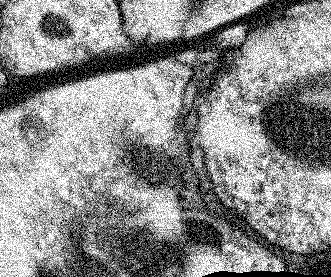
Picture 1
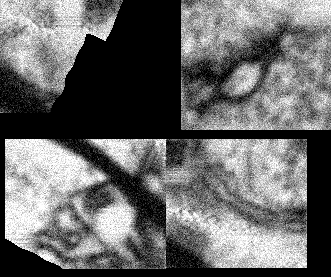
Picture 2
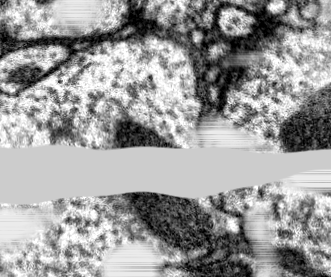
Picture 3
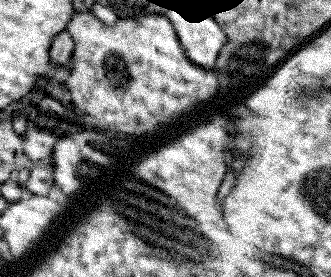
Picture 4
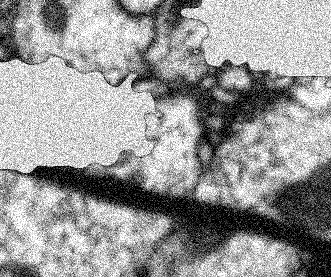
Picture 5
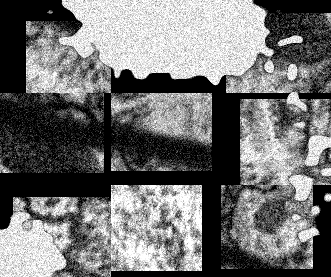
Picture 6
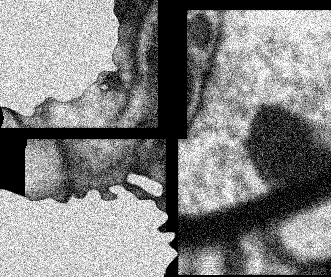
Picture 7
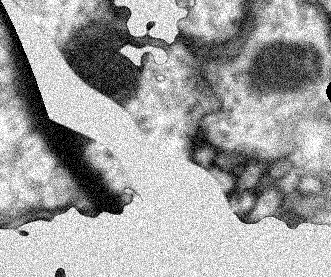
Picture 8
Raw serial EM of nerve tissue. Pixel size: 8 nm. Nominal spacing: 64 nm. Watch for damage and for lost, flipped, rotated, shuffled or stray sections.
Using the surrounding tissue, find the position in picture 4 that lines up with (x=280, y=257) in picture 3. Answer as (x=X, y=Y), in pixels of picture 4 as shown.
(x=282, y=273)

